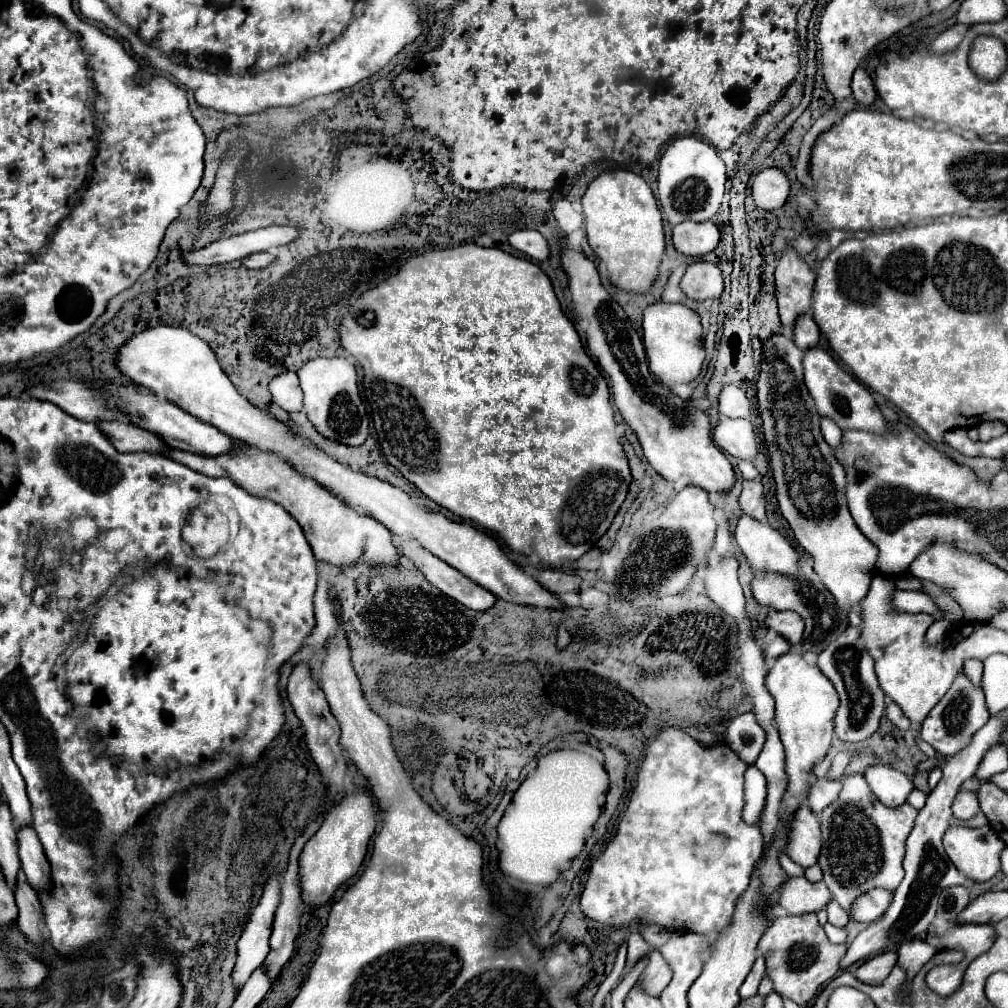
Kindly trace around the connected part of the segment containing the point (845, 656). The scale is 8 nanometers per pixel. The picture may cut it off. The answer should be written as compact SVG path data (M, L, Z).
M849 627L839 639L835 639L835 643L831 643L819 655L817 665L831 679L841 699L841 705L835 717L835 737L845 743L861 743L869 739L879 729L879 721L885 711L885 695L875 675L875 661L863 647L859 629Z

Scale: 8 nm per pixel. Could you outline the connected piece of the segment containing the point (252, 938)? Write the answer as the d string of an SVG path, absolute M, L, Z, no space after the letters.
M281 875L269 877L263 887L263 895L253 909L243 935L237 943L237 963L235 963L235 983L241 989L249 975L259 967L269 955L269 935L273 925L273 915L279 905L279 881Z

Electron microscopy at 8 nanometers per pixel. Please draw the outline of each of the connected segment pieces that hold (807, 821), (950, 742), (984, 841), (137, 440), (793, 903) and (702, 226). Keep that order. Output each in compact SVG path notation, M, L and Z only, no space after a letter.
M803 805L793 821L787 835L787 855L801 865L803 869L817 863L821 851L821 829L819 819L811 813L807 805Z
M959 673L957 679L953 681L951 689L945 693L945 697L931 709L931 713L923 721L921 739L925 743L929 743L939 755L951 757L951 755L955 755L955 751L961 751L967 745L967 741L971 741L971 735L977 729L981 729L989 717L991 717L991 713L987 709L983 689L973 685L965 673Z
M989 825L979 829L949 827L943 847L951 863L973 881L989 881L1001 869L1001 851L1005 843Z
M111 421L111 423L99 423L99 427L119 453L141 453L141 451L149 455L167 453L167 445L163 443L163 439L153 435L151 431L135 427L133 423Z
M791 877L779 893L779 905L791 915L803 913L817 913L827 907L831 901L831 891L823 881L809 883L805 877Z
M683 221L673 227L673 245L679 253L701 257L713 251L719 243L719 229L711 221Z

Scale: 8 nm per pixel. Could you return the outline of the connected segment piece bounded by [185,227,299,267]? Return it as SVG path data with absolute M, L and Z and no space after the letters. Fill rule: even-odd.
M265 227L251 233L219 239L199 251L185 253L187 263L195 265L215 265L215 263L227 263L235 259L245 259L247 255L271 251L281 245L289 245L299 237L297 227Z

